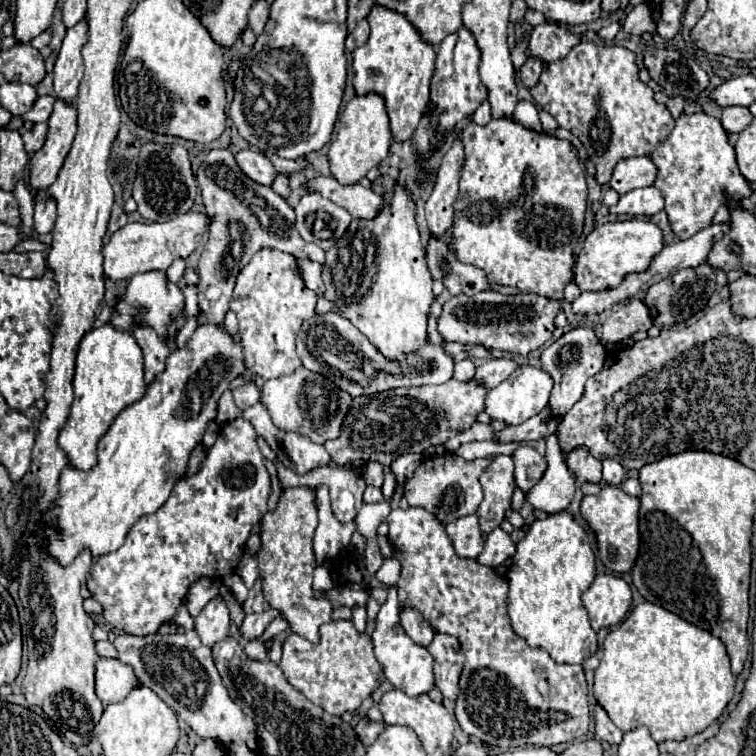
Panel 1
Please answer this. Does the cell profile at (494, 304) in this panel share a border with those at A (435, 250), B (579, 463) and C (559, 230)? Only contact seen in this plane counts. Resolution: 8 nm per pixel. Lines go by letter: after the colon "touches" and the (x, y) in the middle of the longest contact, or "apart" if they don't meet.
A: touches (472, 295)
B: apart
C: touches (541, 295)

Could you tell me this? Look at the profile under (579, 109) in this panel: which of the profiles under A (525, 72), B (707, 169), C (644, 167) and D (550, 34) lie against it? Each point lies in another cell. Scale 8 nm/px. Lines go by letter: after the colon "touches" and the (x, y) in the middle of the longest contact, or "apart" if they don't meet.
A: touches (539, 77)
B: touches (665, 138)
C: touches (622, 159)
D: touches (566, 55)

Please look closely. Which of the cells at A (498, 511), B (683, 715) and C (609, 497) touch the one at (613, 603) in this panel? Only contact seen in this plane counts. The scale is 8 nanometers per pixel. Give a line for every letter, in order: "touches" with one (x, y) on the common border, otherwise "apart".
A: apart
B: touches (622, 619)
C: touches (614, 573)

